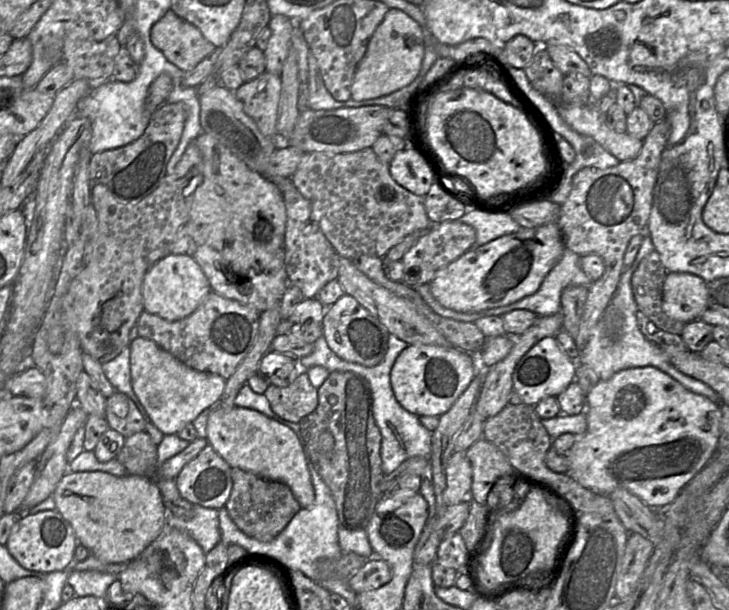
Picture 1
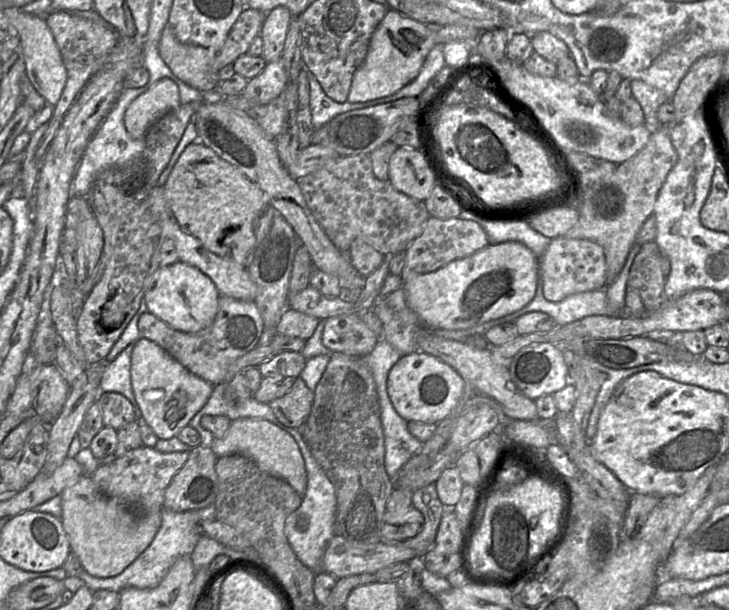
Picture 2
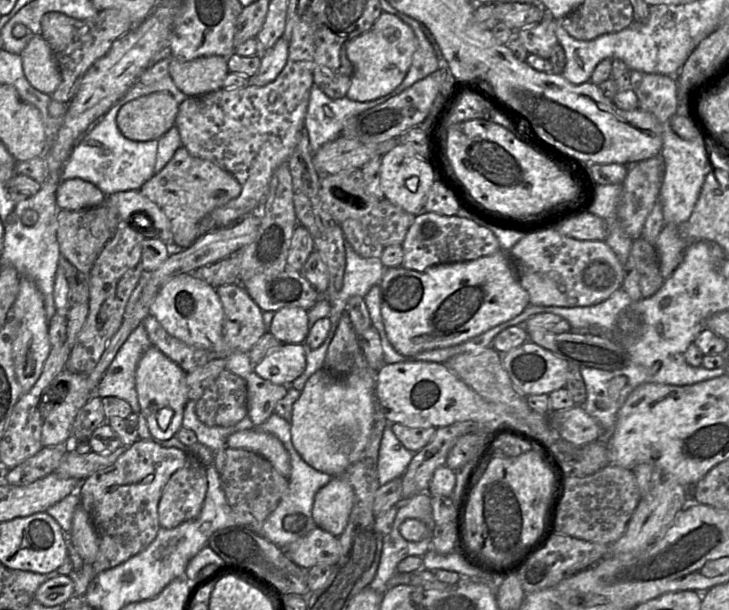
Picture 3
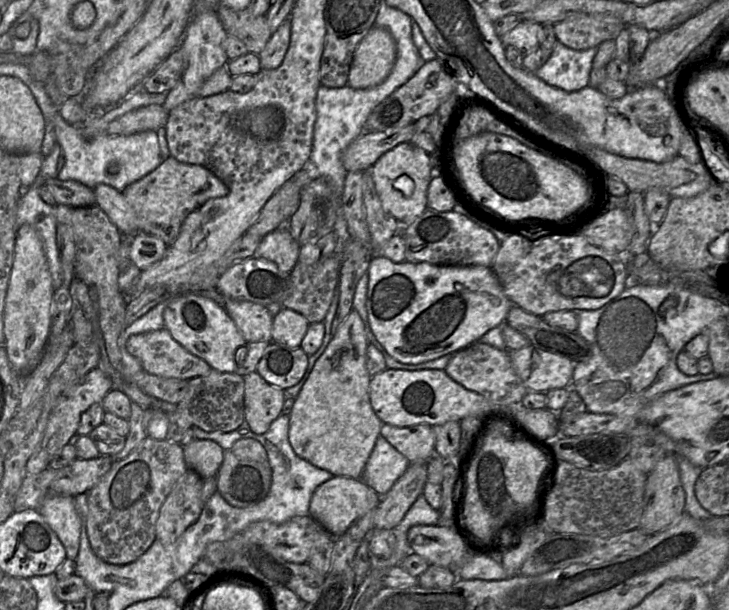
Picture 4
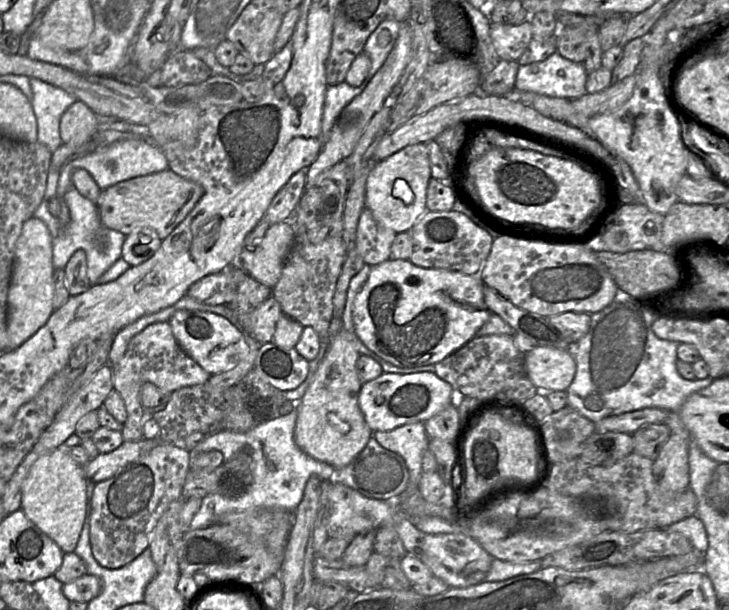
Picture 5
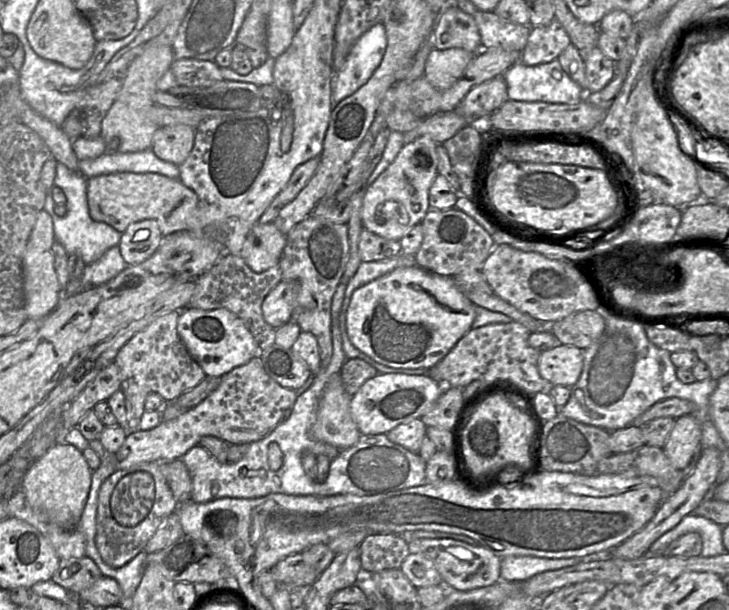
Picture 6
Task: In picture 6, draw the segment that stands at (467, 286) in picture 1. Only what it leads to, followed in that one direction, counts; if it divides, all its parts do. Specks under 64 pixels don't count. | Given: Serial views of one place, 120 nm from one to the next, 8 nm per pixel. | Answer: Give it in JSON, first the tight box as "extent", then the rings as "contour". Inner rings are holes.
{"extent":[346,266,475,369],"contour":[[[419,266],[401,267],[356,289],[346,313],[346,331],[352,344],[376,362],[391,368],[430,369],[472,329],[475,306],[451,276]]]}

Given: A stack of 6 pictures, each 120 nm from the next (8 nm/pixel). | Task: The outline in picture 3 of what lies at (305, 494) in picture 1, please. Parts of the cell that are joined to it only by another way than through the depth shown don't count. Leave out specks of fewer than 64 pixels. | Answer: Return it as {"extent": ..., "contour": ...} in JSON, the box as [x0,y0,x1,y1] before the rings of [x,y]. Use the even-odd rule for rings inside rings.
{"extent":[226,426,290,478],"contour":[[[252,426],[229,435],[226,446],[255,452],[268,460],[283,477],[288,478],[290,475],[288,452],[273,434],[260,431]]]}

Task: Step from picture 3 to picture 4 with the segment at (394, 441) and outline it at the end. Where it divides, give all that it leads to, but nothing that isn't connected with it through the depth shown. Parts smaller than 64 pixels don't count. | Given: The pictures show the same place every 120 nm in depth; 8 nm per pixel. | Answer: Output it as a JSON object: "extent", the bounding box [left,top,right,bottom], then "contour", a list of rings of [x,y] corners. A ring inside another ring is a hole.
{"extent":[360,434,408,497],"contour":[[[379,434],[360,479],[383,497],[408,466],[408,459]]]}

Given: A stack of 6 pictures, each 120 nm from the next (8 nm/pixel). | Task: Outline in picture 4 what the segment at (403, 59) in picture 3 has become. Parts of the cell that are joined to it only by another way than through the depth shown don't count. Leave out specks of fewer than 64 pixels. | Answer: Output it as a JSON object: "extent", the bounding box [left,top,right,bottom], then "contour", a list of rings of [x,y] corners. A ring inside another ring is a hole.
{"extent":[348,25,397,89],"contour":[[[374,25],[355,51],[348,85],[367,89],[381,84],[390,75],[396,56],[397,46],[391,33]]]}

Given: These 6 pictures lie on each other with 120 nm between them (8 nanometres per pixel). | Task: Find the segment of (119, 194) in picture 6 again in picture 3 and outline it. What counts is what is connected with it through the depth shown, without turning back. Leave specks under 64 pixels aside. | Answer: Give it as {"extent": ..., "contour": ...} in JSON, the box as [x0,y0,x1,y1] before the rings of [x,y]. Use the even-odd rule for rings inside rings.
{"extent":[139,147,241,249],"contour":[[[184,147],[139,189],[140,193],[156,203],[168,217],[173,234],[172,249],[183,249],[199,238],[199,222],[212,210],[237,198],[241,184],[226,170],[209,160],[192,156]]]}

